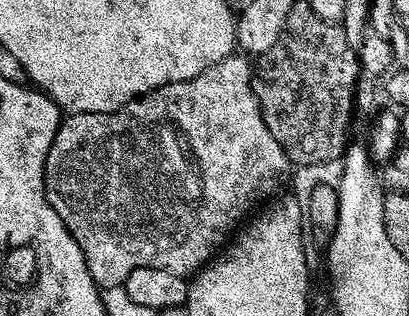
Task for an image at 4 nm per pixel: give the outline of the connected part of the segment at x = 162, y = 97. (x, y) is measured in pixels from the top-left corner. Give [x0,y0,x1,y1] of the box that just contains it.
[44,56,292,288]

